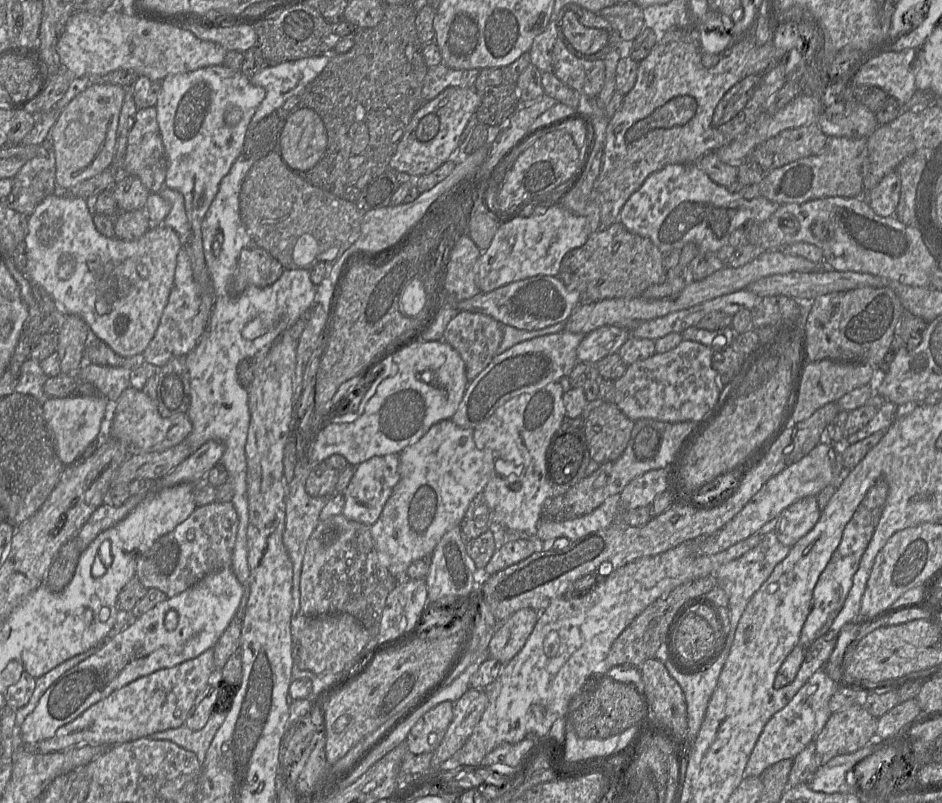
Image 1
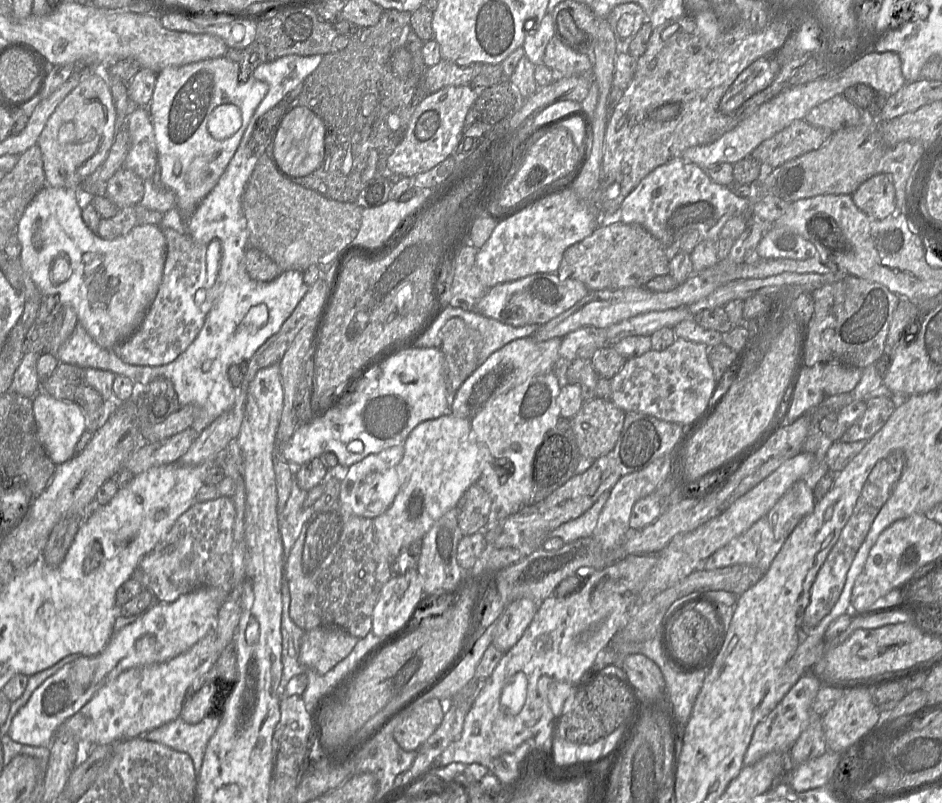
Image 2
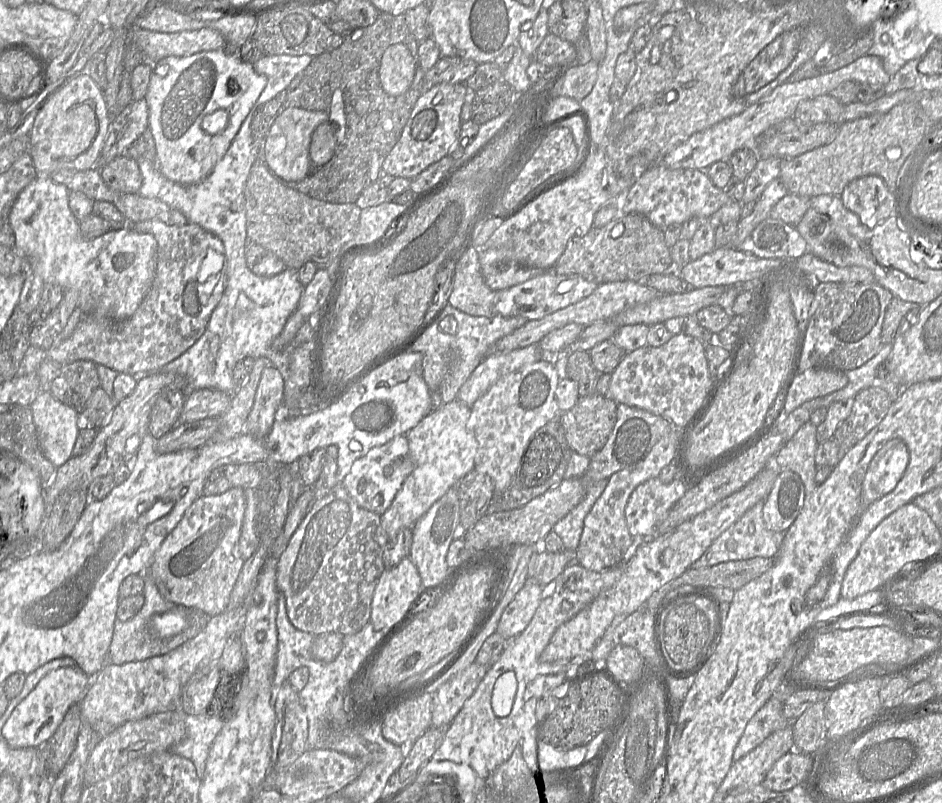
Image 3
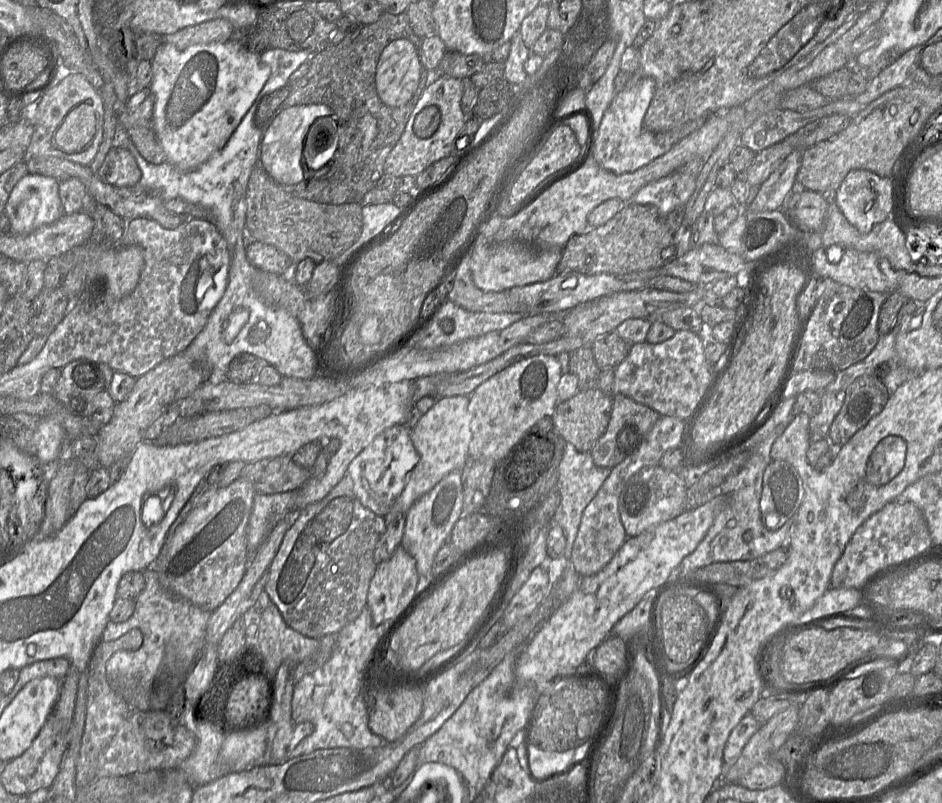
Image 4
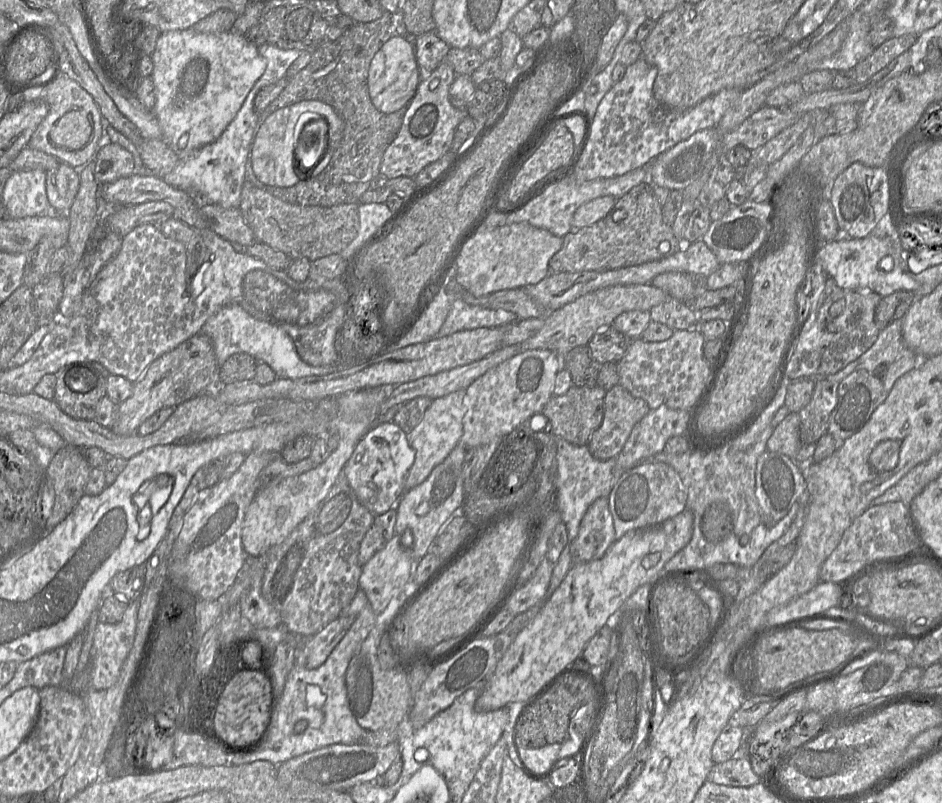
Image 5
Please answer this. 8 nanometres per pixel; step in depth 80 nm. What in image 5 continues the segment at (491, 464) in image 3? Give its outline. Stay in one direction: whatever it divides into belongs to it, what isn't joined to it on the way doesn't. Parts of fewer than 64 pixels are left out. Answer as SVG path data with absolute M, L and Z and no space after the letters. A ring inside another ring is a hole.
M533 349L522 352L500 365L490 369L477 378L465 390L465 415L463 435L460 443L466 448L489 444L497 437L505 437L515 430L520 423L543 408L554 395L554 386L559 364L557 354L547 349Z

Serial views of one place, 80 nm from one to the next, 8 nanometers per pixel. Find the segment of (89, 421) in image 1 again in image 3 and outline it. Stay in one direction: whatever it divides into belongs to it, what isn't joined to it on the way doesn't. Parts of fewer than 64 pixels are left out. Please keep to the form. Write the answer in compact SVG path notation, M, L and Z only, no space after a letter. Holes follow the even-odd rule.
M50 391L39 393L30 408L43 454L58 469L73 457L73 448L82 428L80 414L57 400Z

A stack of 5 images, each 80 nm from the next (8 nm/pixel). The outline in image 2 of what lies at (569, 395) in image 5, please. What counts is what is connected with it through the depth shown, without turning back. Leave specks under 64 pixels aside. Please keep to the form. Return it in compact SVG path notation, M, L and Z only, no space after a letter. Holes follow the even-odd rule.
M610 399L585 401L570 419L581 456L596 460L613 450L623 428L625 412Z

